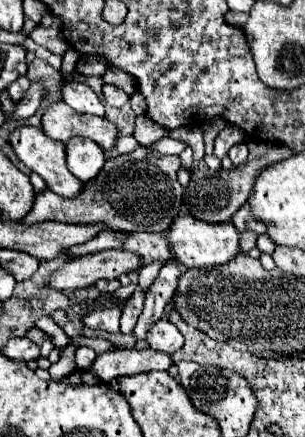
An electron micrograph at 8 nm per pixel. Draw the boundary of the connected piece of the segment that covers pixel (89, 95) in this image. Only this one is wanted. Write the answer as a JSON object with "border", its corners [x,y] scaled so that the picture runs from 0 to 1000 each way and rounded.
{"border":[[[226,188],[207,197],[207,229],[266,261],[311,261],[338,265],[344,247],[325,233],[318,215],[279,188]]]}

